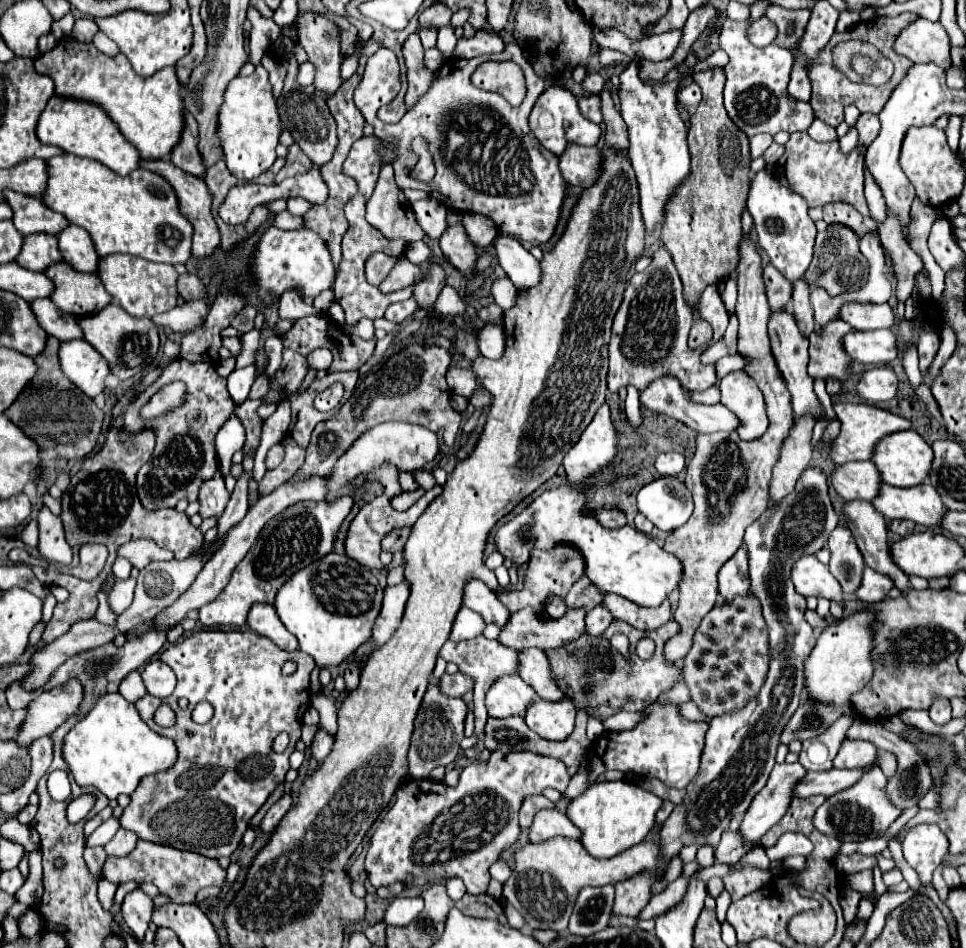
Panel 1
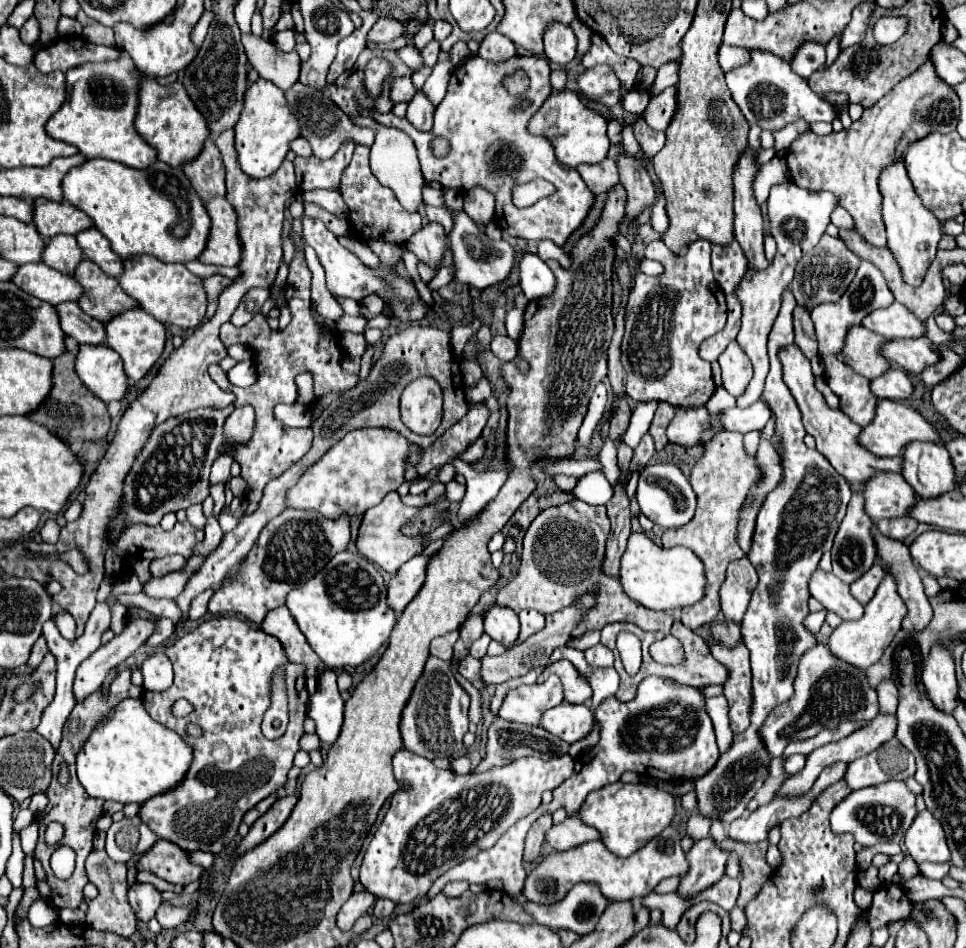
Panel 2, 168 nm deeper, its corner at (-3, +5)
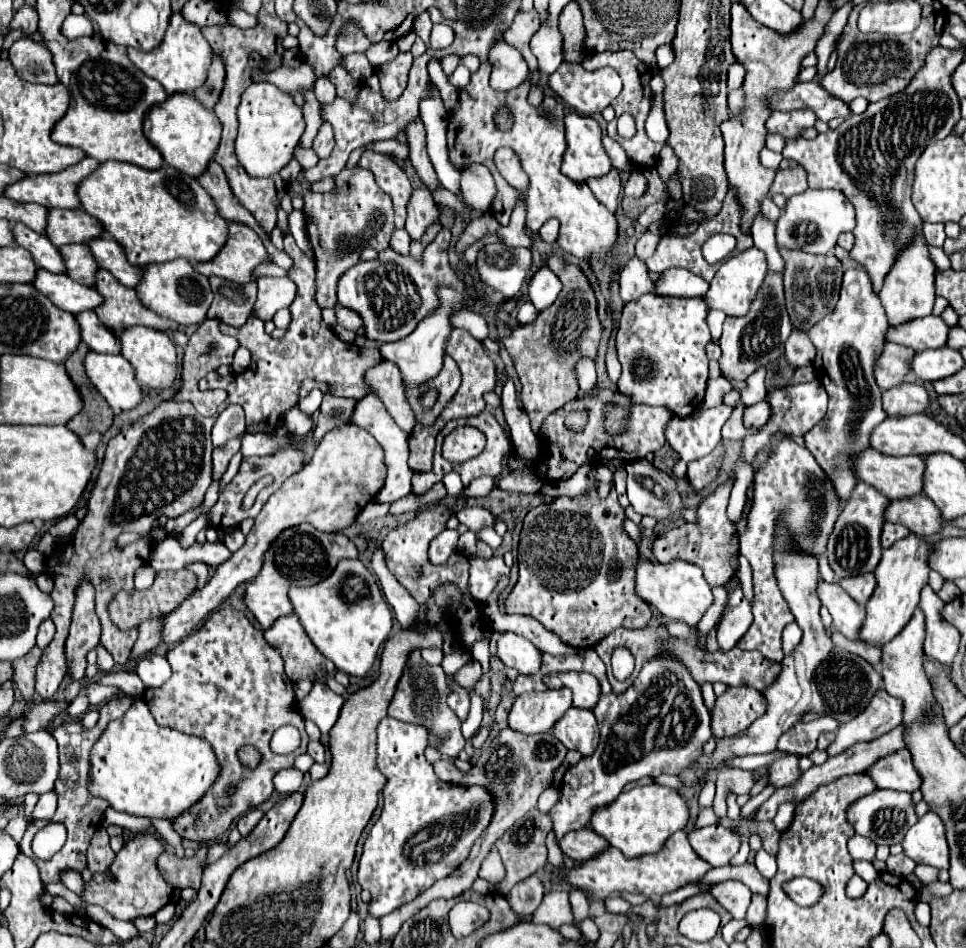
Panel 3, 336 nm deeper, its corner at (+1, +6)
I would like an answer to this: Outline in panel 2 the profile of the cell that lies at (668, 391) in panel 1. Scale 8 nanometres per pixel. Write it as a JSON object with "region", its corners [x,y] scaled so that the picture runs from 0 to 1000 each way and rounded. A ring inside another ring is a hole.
{"region":[[[783,423],[770,431],[760,429],[760,431],[749,431],[745,436],[747,450],[754,455],[766,455],[766,457],[774,457],[781,453],[789,455],[795,442],[797,442],[797,434],[789,423]]]}

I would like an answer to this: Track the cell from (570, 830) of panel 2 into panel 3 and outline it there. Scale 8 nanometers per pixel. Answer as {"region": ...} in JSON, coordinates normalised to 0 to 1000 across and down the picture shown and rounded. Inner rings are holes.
{"region":[[[605,873],[605,876],[596,876],[596,878],[588,878],[588,882],[584,882],[584,886],[580,886],[580,895],[582,899],[596,907],[596,909],[605,909],[605,907],[613,907],[619,901],[623,901],[631,890],[619,882],[613,873]]]}

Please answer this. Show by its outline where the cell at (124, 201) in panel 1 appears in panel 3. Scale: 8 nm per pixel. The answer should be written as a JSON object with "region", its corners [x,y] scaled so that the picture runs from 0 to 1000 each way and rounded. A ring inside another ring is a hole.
{"region":[[[112,169],[104,173],[104,177],[95,186],[91,186],[87,194],[83,194],[83,211],[85,219],[101,230],[108,236],[108,243],[128,259],[133,276],[145,283],[153,278],[176,276],[182,272],[193,272],[197,276],[215,276],[228,266],[236,251],[236,234],[226,226],[219,207],[205,194],[205,190],[172,173],[164,179],[149,179],[133,171]]]}

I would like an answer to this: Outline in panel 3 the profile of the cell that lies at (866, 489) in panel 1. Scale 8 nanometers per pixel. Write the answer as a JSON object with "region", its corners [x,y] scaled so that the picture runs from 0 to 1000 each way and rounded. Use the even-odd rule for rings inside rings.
{"region":[[[948,523],[948,527],[921,530],[915,544],[919,551],[934,553],[950,565],[967,565],[977,557],[977,546],[973,538],[959,523]]]}

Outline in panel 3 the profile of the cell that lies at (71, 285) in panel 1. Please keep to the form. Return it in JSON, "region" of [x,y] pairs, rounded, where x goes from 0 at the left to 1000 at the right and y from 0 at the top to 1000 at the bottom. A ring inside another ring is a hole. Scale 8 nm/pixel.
{"region":[[[104,285],[99,291],[99,306],[108,312],[108,321],[99,327],[104,333],[104,340],[112,344],[120,354],[128,350],[128,346],[137,344],[151,344],[168,350],[182,350],[184,342],[161,333],[157,327],[153,327],[139,304],[130,304],[124,300],[112,285]]]}

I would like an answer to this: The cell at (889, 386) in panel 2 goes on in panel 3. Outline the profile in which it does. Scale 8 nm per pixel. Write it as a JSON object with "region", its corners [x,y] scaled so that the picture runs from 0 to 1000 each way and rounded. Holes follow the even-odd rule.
{"region":[[[940,403],[932,405],[932,409],[917,411],[913,416],[913,424],[919,439],[944,439],[959,435],[963,420],[950,403]]]}

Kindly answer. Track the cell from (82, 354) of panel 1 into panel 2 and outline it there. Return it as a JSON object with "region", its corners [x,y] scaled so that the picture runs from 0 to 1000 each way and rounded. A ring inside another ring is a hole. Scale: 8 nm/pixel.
{"region":[[[108,362],[83,364],[79,374],[79,396],[108,425],[128,419],[130,393],[124,374]]]}

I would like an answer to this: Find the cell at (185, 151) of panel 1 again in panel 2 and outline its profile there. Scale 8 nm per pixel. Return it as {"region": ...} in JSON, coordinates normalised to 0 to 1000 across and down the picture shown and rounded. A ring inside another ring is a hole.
{"region":[[[213,147],[207,164],[199,170],[193,170],[186,178],[197,189],[197,193],[201,195],[201,199],[209,210],[215,210],[222,206],[234,206],[230,166],[219,147]]]}

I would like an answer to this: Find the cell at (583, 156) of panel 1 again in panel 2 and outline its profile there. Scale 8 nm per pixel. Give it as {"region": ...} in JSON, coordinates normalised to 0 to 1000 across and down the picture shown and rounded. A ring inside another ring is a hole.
{"region":[[[631,166],[617,174],[598,174],[596,178],[613,204],[627,204],[629,199],[634,199],[634,195],[640,193],[640,178],[636,168]]]}

